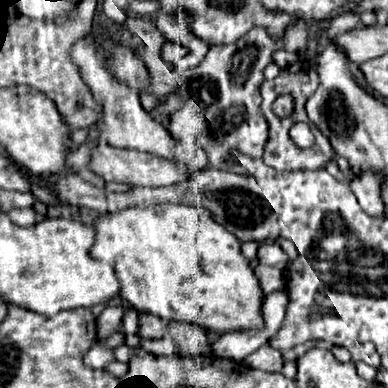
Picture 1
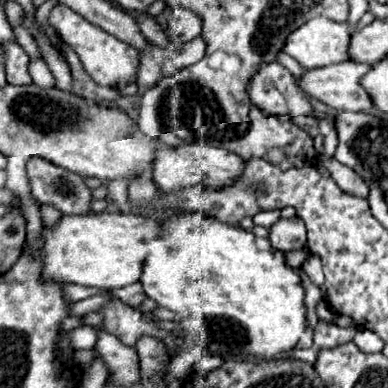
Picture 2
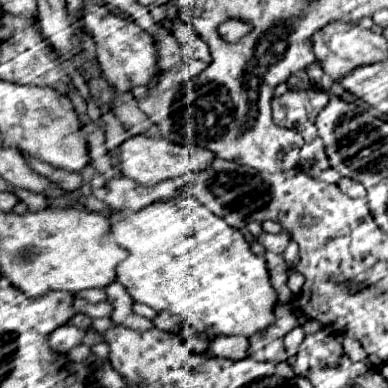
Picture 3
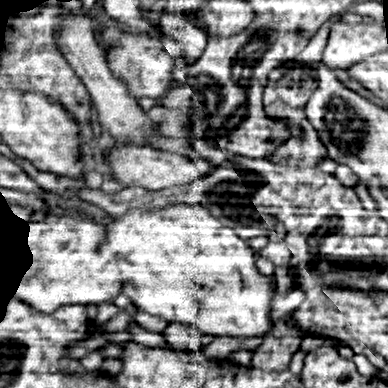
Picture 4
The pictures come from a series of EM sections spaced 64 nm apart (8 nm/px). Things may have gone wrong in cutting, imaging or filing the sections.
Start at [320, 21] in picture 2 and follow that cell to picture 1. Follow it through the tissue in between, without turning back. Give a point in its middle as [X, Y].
[361, 44]

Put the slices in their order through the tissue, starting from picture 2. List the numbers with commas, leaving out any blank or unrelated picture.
2, 3, 4, 1

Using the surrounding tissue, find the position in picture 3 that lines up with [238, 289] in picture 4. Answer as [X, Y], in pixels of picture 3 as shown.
[229, 278]

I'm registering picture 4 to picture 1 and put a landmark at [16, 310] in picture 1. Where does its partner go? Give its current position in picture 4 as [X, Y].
[16, 308]

